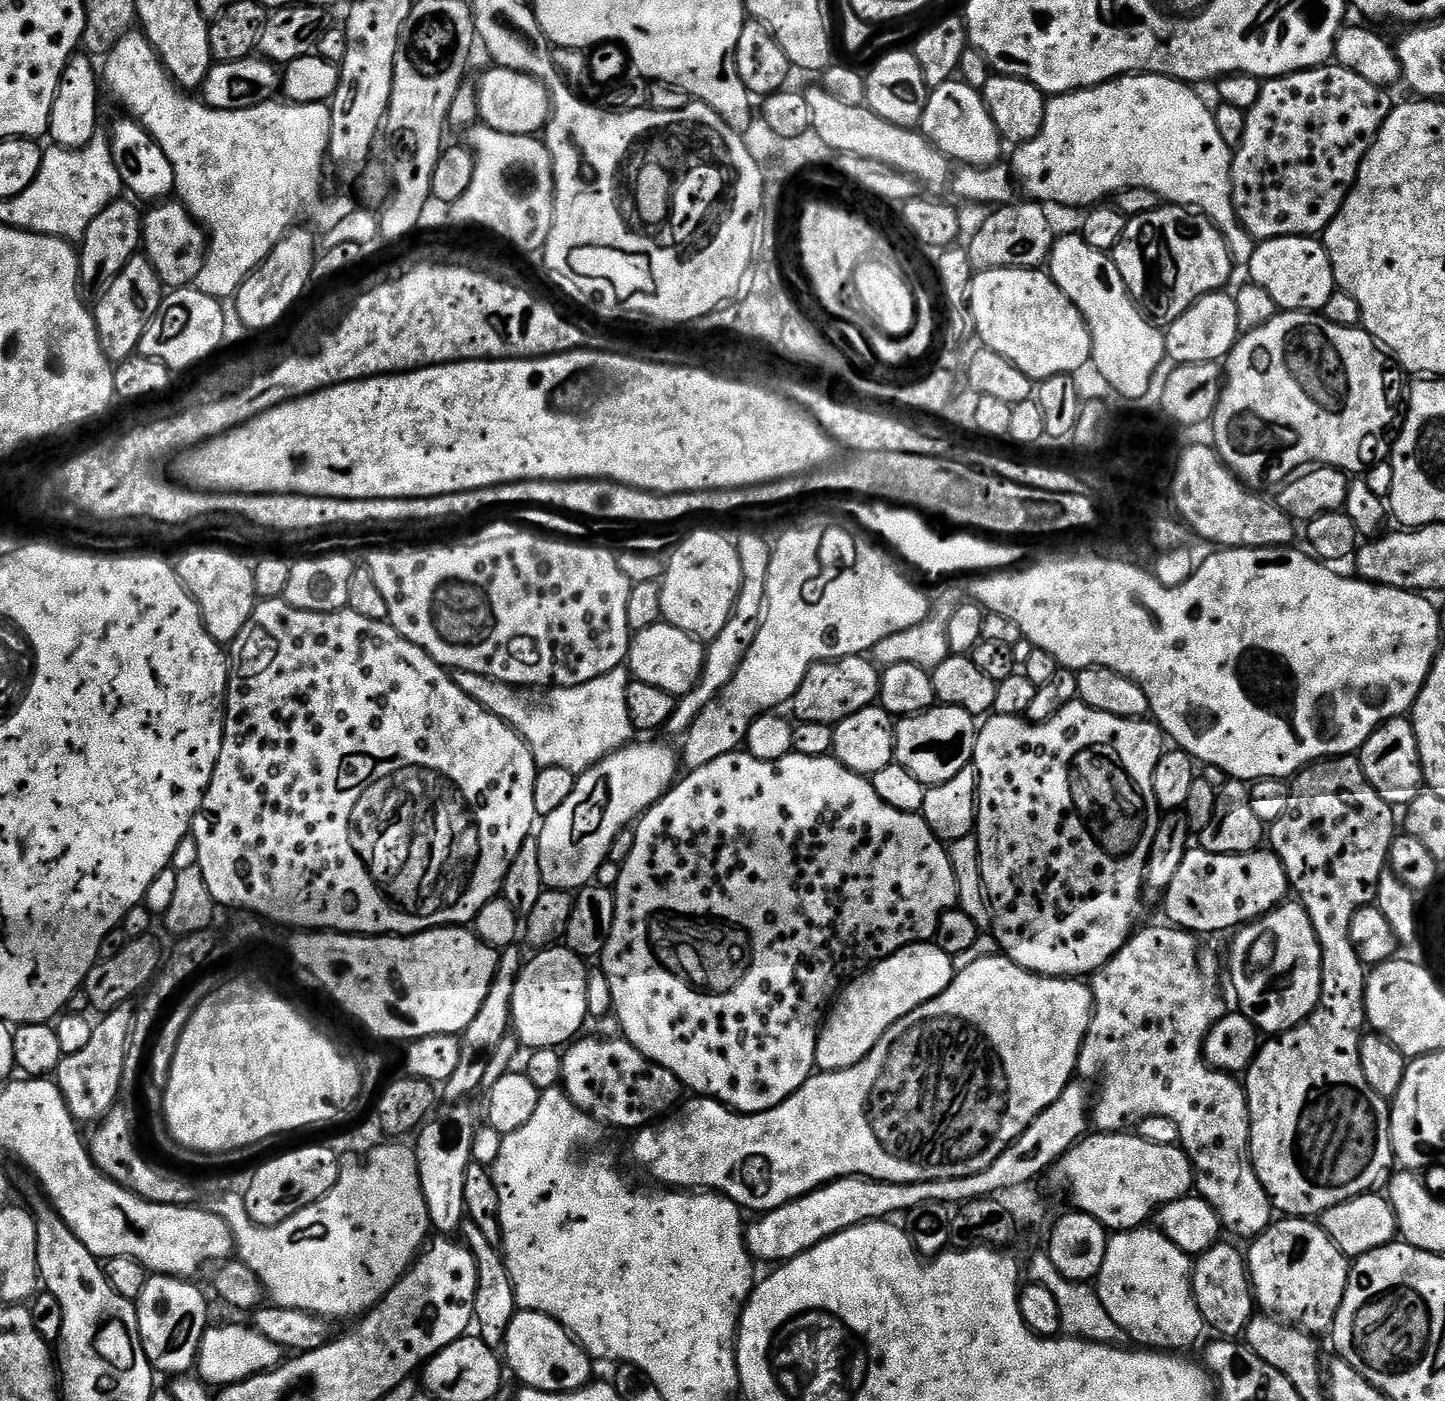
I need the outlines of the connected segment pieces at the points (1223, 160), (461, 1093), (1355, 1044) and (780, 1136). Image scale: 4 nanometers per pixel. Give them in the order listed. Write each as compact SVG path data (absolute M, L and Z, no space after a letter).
M1129 74L1118 76L1093 88L1052 96L1046 106L1042 130L1028 144L1021 144L1012 156L1011 171L1022 192L1032 202L1045 206L1051 200L1064 200L1068 208L1089 207L1088 200L1100 202L1103 196L1115 197L1127 188L1145 188L1161 201L1178 204L1207 216L1225 238L1234 231L1246 252L1256 248L1252 239L1236 219L1232 201L1232 158L1234 149L1218 131L1216 113L1199 96L1195 87L1171 76Z
M520 946L505 948L500 952L500 961L494 974L494 982L490 986L490 994L486 994L486 1002L482 1002L482 1010L466 1026L466 1030L459 1033L460 1057L458 1067L454 1074L442 1086L442 1100L445 1105L463 1104L467 1098L472 1098L476 1091L483 1089L482 1078L485 1077L486 1070L489 1069L491 1058L497 1053L498 1046L502 1040L510 1035L512 1028L512 999L514 998L514 986L520 976L520 972L526 963L526 955Z
M1355 755L1351 756L1338 756L1335 758L1329 758L1327 760L1317 760L1315 764L1309 764L1300 769L1296 773L1294 779L1290 784L1292 793L1290 794L1290 802L1286 802L1286 810L1282 814L1282 818L1278 818L1266 832L1266 840L1270 845L1271 851L1275 852L1277 858L1282 862L1282 866L1286 870L1288 875L1288 882L1291 891L1294 893L1295 899L1299 904L1305 908L1310 914L1310 922L1314 926L1314 934L1318 938L1320 943L1320 949L1322 950L1322 986L1320 987L1320 997L1318 998L1318 1006L1310 1015L1305 1018L1298 1026L1294 1026L1288 1032L1282 1032L1273 1035L1271 1038L1265 1039L1261 1043L1260 1051L1256 1053L1254 1062L1248 1068L1246 1075L1243 1077L1242 1083L1245 1092L1248 1093L1248 1117L1250 1118L1250 1142L1248 1147L1252 1153L1252 1165L1254 1170L1258 1174L1258 1178L1262 1182L1262 1186L1266 1190L1266 1194L1272 1200L1272 1207L1277 1213L1283 1214L1288 1218L1316 1218L1319 1217L1320 1213L1330 1210L1330 1206L1338 1206L1342 1202L1346 1202L1350 1198L1360 1196L1363 1192L1375 1189L1376 1183L1380 1180L1380 1175L1387 1170L1388 1167L1393 1167L1394 1157L1392 1154L1392 1114L1390 1111L1390 1104L1387 1099L1378 1094L1374 1094L1374 1090L1370 1090L1370 1082L1366 1082L1366 1074L1362 1074L1362 1062L1360 1061L1360 1042L1362 1039L1362 1033L1366 1028L1366 1017L1364 1015L1364 999L1366 998L1366 986L1368 985L1368 972L1366 971L1366 965L1360 961L1358 954L1354 954L1354 942L1350 942L1350 922L1354 922L1354 914L1358 910L1367 908L1376 904L1376 895L1378 894L1378 882L1382 878L1382 874L1388 868L1388 852L1392 849L1392 842L1398 835L1398 816L1395 816L1393 805L1387 804L1384 799L1378 794L1378 790L1374 790L1374 786L1370 786L1370 782L1366 778L1366 774L1362 770L1359 759Z
M1003 954L995 955L969 959L969 964L953 975L950 986L946 986L938 998L918 1006L906 1014L906 1018L894 1022L894 1026L882 1034L874 1050L870 1050L862 1062L837 1072L817 1071L797 1092L790 1094L790 1098L765 1112L741 1114L718 1100L692 1098L688 1105L685 1103L667 1118L643 1127L633 1135L636 1136L632 1140L633 1158L660 1183L657 1185L671 1186L676 1190L711 1190L729 1196L741 1209L748 1211L749 1208L752 1214L772 1212L783 1204L821 1188L823 1184L841 1180L843 1176L862 1176L866 1180L885 1180L891 1184L917 1184L927 1180L966 1178L986 1170L986 1166L990 1166L998 1154L1006 1151L1022 1135L1026 1126L1030 1126L1030 1122L1034 1122L1034 1118L1038 1118L1038 1114L1050 1106L1050 1102L1058 1102L1058 1094L1062 1094L1062 1090L1073 1083L1077 1075L1080 1047L1092 1021L1093 1005L1091 987L1083 979L1039 976L1037 972L1027 972Z

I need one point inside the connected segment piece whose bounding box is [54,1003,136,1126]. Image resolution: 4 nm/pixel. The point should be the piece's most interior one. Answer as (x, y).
(90, 1081)

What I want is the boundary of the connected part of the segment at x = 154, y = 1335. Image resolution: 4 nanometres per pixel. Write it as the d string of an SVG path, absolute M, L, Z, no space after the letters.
M149 1275L140 1299L135 1301L140 1341L146 1358L157 1373L179 1378L193 1371L204 1333L210 1327L208 1300L191 1279L179 1276Z

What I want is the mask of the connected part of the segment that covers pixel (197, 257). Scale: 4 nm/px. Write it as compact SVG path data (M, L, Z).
M160 202L149 208L152 209L146 212L142 220L143 255L154 266L161 285L172 290L191 285L198 270L202 270L204 256L208 252L208 238L203 227L193 220L188 209L179 202Z

